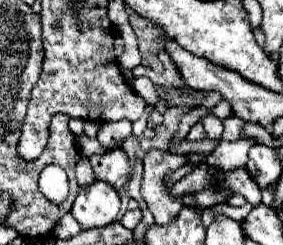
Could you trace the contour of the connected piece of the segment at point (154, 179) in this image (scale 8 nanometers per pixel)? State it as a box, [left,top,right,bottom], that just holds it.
[141,150,187,224]

